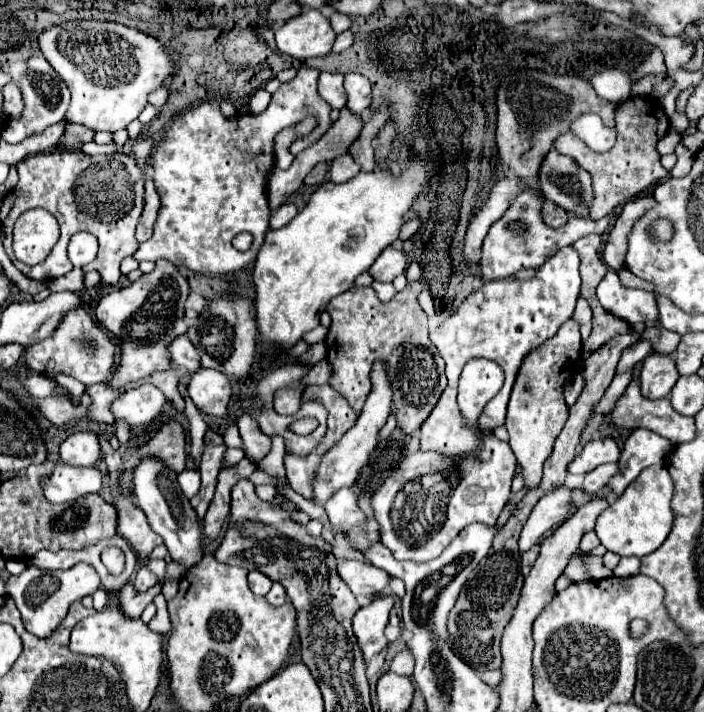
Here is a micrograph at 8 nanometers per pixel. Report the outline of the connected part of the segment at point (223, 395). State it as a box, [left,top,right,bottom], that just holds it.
[188,369,230,417]

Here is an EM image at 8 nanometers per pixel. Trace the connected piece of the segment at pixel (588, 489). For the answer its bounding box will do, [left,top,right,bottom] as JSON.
[580,463,618,493]

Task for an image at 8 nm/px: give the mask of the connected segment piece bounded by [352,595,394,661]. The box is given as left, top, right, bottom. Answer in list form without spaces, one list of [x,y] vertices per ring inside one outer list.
[[[390,595],[376,597],[370,605],[360,607],[352,619],[354,633],[358,637],[358,645],[362,645],[362,653],[366,661],[370,661],[372,655],[380,653],[388,645],[384,627],[388,623],[388,613],[392,605],[394,599]]]

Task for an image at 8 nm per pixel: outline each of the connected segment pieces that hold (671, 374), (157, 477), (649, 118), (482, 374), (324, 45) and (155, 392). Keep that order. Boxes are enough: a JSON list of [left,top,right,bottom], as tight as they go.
[[640,353,680,399],[132,457,202,567],[554,97,668,221],[458,359,502,425],[276,9,336,59],[110,383,164,425]]

